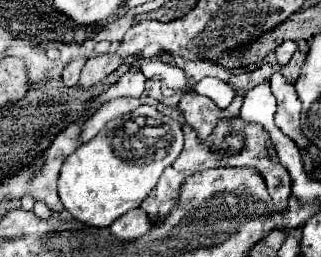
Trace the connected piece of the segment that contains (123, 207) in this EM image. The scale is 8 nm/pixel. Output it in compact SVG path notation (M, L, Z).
M139 106L131 114L111 120L93 140L83 144L79 150L75 150L63 164L61 176L59 176L59 198L65 206L65 210L81 220L83 224L89 224L93 228L107 228L111 226L119 216L125 212L137 208L147 194L155 188L161 172L175 162L175 158L183 150L183 132L181 124L165 114L161 114L155 106Z

